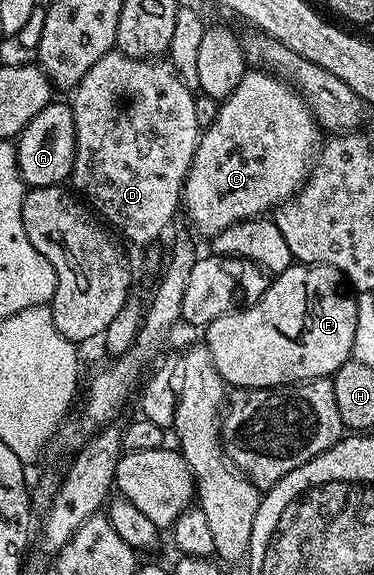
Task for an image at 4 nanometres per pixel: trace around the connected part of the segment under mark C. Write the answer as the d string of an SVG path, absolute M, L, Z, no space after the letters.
M248 69L241 84L233 88L228 98L220 101L213 124L200 133L181 195L182 209L187 209L192 228L204 230L207 236L214 236L229 228L229 224L266 215L272 208L287 201L307 181L321 145L319 134L319 123L294 86L266 69Z

